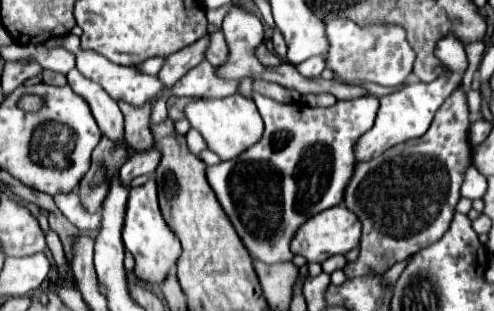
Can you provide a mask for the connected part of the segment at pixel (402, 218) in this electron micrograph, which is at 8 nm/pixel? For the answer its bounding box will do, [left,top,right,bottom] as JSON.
[345,89,473,277]

